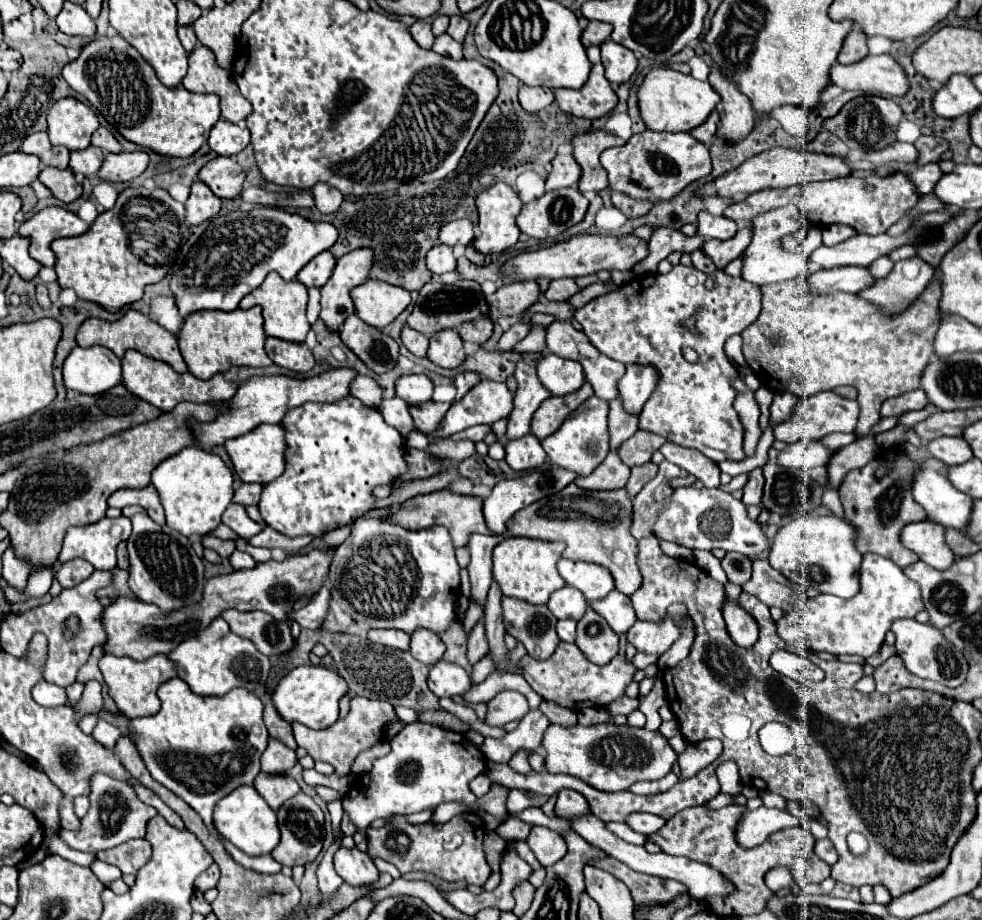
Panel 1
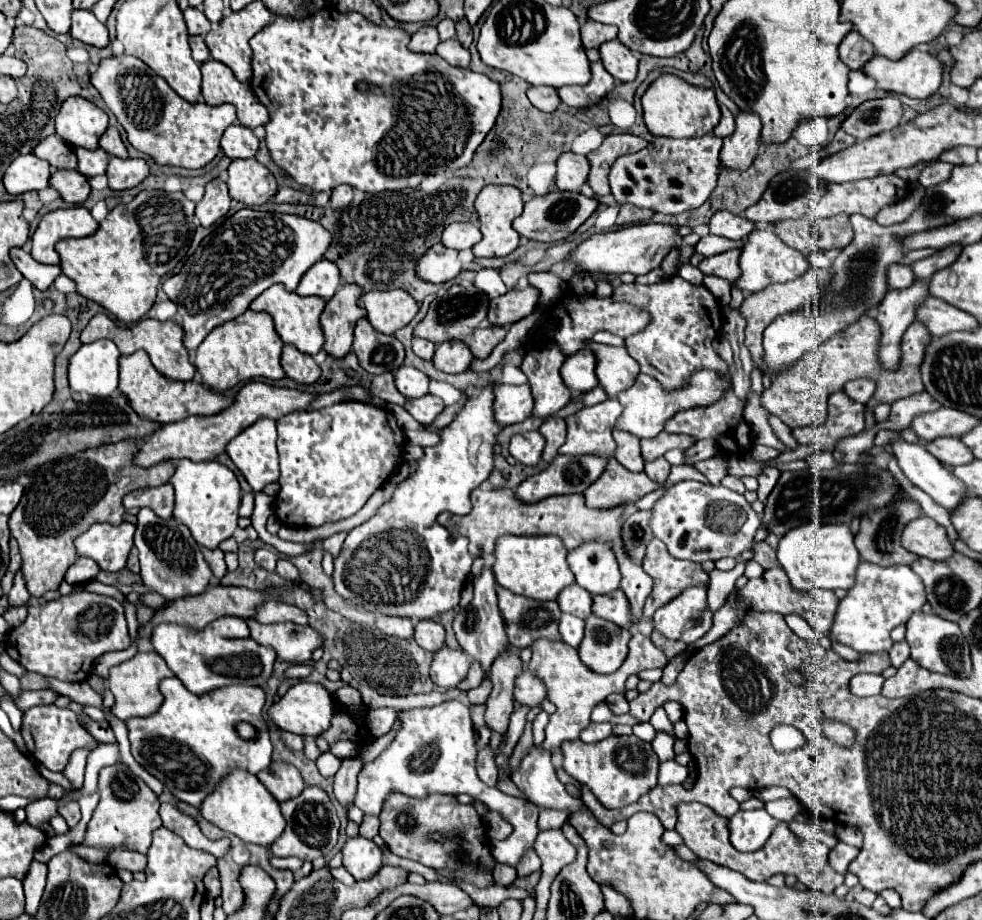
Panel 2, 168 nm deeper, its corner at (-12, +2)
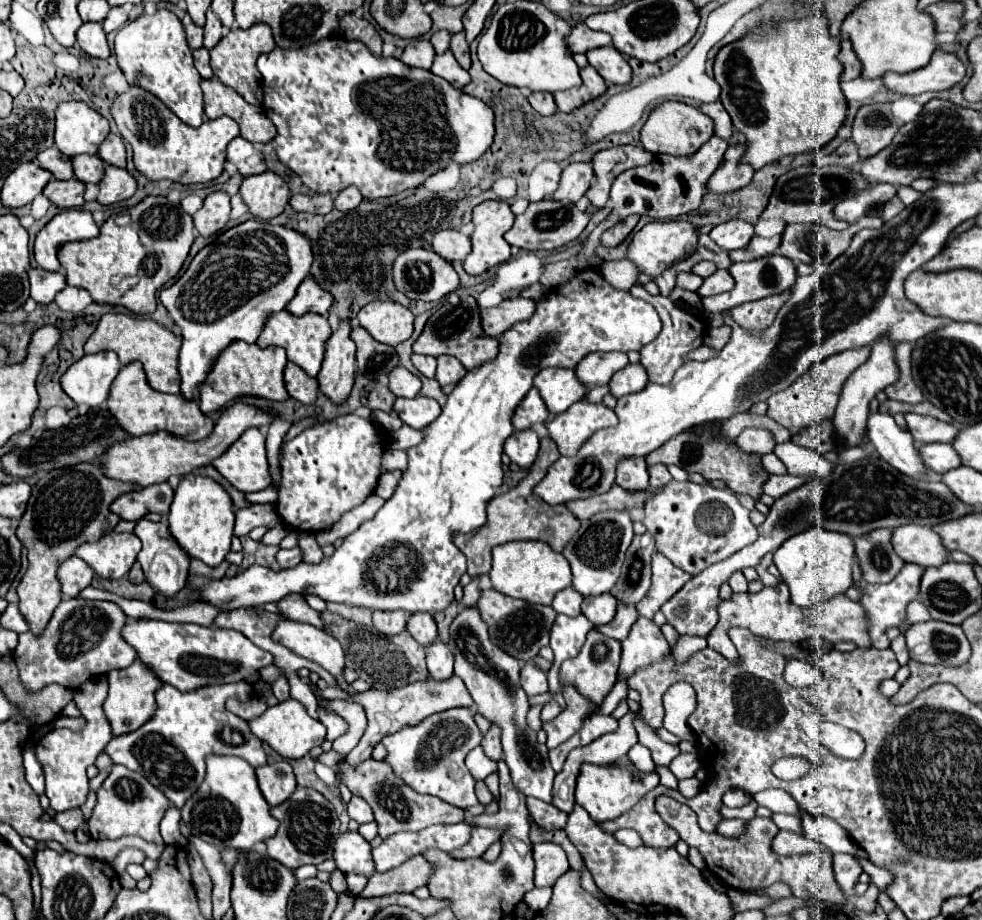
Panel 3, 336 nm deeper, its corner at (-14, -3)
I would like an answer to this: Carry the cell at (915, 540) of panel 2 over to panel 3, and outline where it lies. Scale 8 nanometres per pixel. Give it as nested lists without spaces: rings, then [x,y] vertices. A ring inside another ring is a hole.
[[[906,524],[894,530],[894,550],[906,562],[928,566],[940,566],[946,562],[946,550],[940,536],[930,526]]]

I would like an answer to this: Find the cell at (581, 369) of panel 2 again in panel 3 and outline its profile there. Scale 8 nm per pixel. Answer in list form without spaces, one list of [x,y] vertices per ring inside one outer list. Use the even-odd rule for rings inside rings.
[[[608,352],[608,354],[588,354],[588,358],[582,358],[580,364],[574,368],[578,382],[584,386],[602,386],[608,384],[612,374],[618,372],[628,364],[628,358],[624,352]]]

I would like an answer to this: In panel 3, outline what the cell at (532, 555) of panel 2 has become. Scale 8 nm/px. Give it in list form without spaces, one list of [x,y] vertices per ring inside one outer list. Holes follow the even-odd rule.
[[[534,540],[506,542],[496,546],[492,550],[492,556],[494,556],[492,570],[490,570],[492,588],[496,588],[506,596],[522,598],[532,604],[552,604],[556,592],[572,584],[572,572],[568,560],[560,552],[548,548],[546,542],[534,542]]]

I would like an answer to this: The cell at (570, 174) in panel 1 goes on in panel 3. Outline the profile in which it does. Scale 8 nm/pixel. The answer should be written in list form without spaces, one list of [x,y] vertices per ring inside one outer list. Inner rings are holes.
[[[570,162],[562,170],[560,186],[554,192],[556,200],[568,200],[568,202],[578,202],[586,190],[590,188],[594,178],[594,170],[590,162]]]

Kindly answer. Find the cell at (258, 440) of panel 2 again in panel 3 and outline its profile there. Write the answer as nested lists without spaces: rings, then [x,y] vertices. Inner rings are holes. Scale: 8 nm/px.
[[[248,428],[214,462],[216,470],[240,492],[260,492],[270,486],[270,466],[266,456],[266,436],[258,428]]]

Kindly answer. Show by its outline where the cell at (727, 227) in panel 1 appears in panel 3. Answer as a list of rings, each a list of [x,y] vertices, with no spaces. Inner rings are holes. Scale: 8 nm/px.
[[[728,220],[712,228],[710,238],[724,250],[744,248],[754,236],[754,226],[744,220]]]

